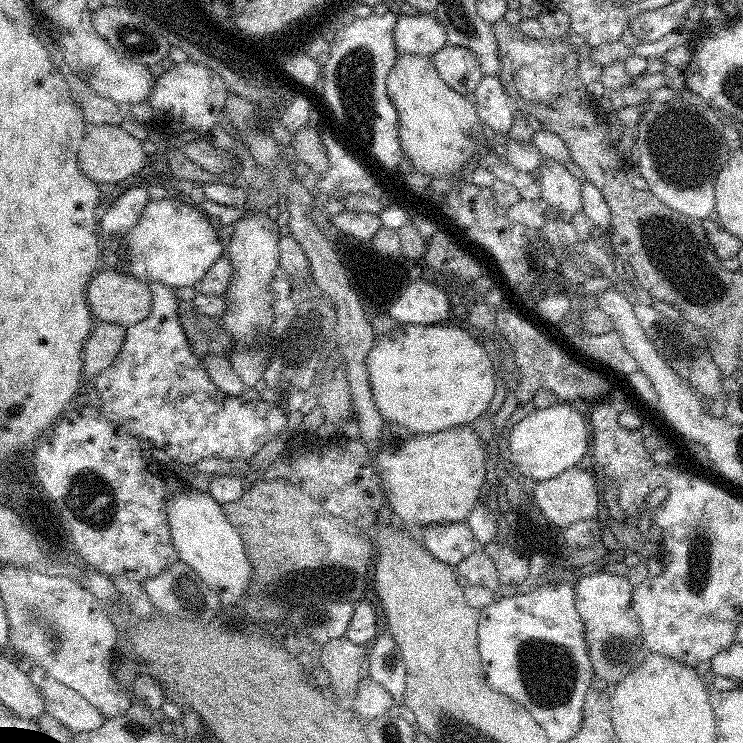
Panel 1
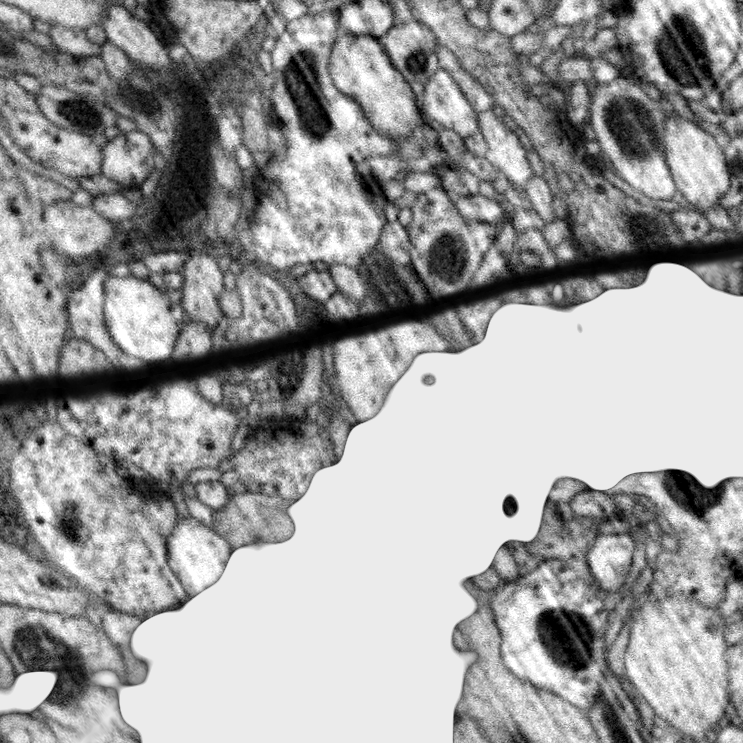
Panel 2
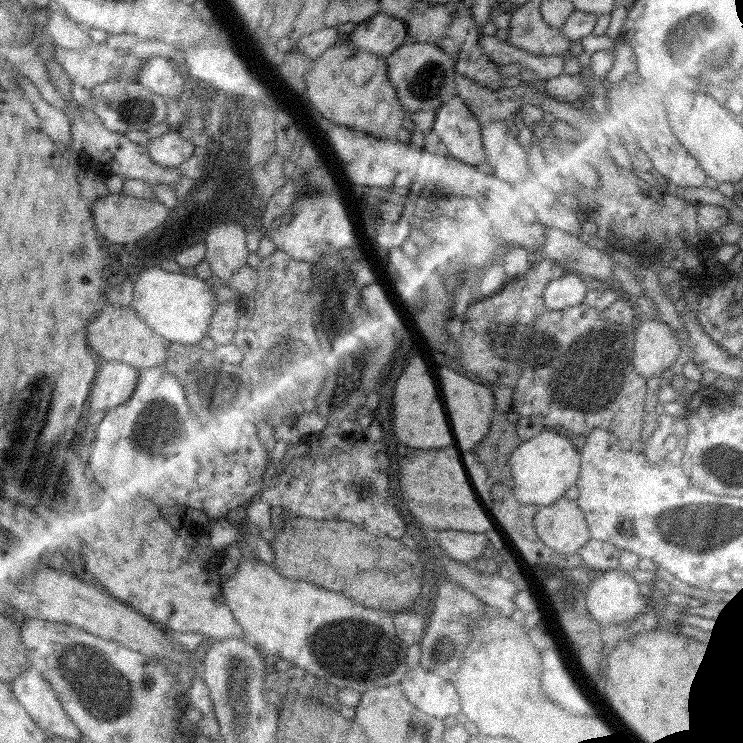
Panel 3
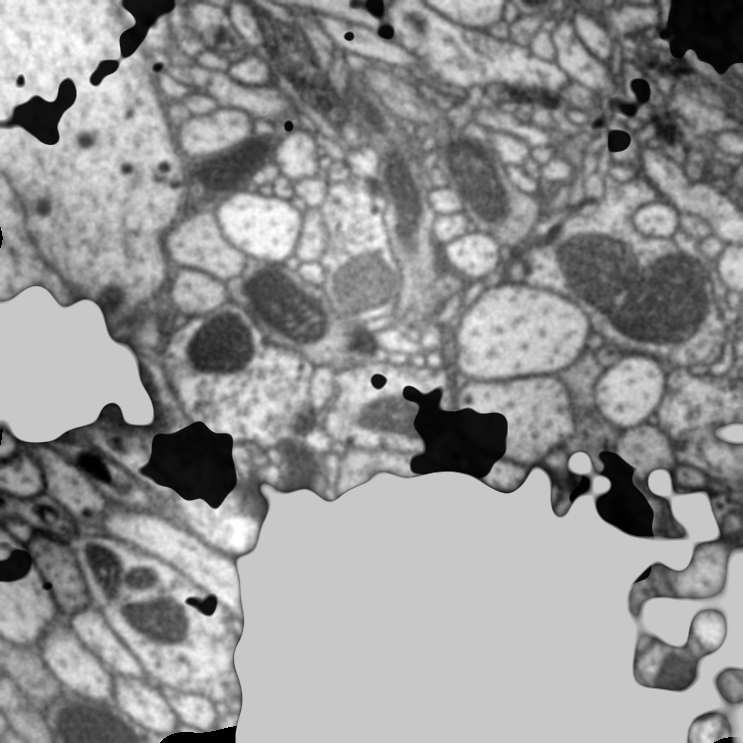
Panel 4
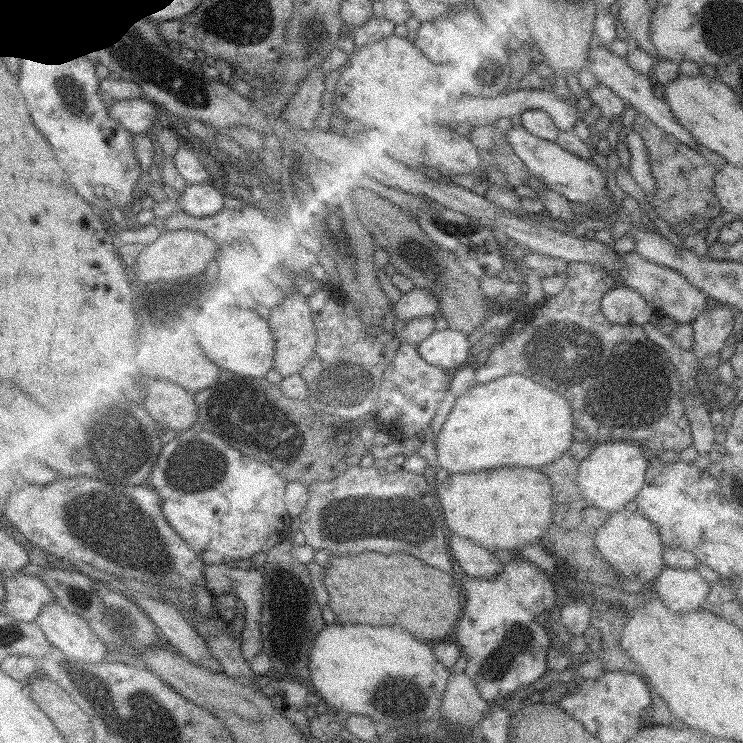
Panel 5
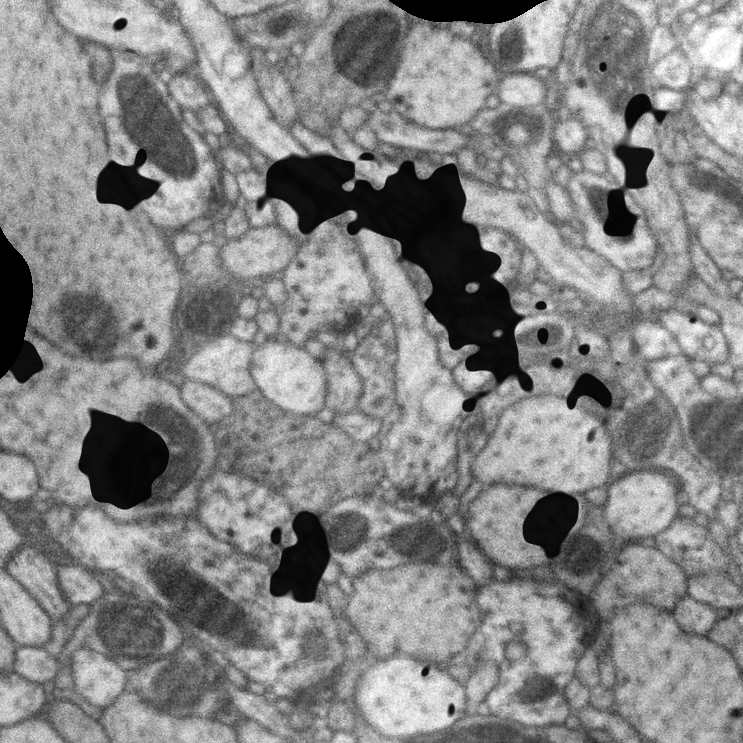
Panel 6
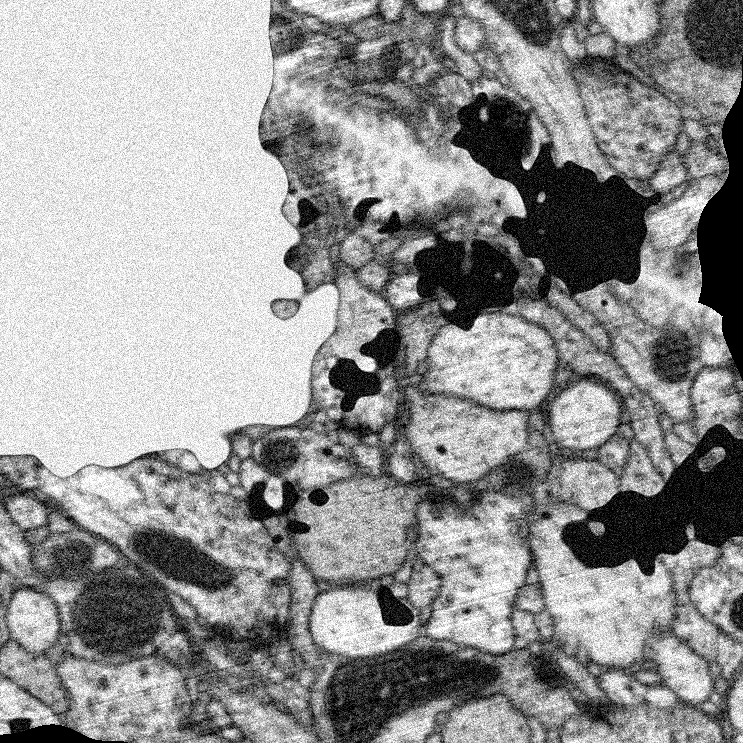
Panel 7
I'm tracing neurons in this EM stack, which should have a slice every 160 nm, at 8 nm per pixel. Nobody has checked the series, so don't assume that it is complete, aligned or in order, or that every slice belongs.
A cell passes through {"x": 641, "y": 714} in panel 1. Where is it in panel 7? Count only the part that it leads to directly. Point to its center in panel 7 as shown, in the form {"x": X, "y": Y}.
{"x": 606, "y": 596}

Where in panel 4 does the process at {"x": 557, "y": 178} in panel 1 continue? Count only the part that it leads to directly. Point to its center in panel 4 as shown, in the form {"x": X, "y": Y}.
{"x": 598, "y": 42}

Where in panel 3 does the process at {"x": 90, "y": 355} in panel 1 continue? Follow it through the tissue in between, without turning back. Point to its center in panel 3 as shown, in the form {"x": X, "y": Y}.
{"x": 116, "y": 383}

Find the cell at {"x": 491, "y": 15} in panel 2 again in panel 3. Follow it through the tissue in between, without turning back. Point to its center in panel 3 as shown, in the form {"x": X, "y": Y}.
{"x": 527, "y": 31}

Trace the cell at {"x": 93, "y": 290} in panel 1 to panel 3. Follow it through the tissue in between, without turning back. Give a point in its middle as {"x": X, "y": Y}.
{"x": 117, "y": 333}

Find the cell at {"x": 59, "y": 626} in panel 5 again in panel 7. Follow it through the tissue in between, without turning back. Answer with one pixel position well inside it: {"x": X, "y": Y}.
{"x": 32, "y": 618}

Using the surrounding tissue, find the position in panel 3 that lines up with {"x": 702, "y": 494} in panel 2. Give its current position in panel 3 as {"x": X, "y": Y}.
{"x": 699, "y": 543}

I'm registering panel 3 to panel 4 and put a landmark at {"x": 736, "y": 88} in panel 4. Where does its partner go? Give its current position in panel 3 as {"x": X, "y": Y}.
{"x": 654, "y": 154}

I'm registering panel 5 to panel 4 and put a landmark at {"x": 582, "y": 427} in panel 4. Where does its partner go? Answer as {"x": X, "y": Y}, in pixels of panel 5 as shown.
{"x": 560, "y": 519}

